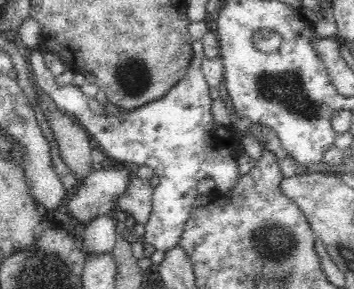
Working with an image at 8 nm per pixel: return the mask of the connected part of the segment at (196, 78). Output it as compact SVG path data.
M31 49L30 57L27 60L32 71L31 74L35 75L35 77L32 77L33 82L39 85L41 90L49 95L62 111L72 116L77 123L83 126L89 136L92 137L92 142L96 141L96 147L105 155L123 164L136 163L136 167L146 166L155 171L155 174L159 177L159 183L153 191L151 214L145 223L143 236L144 243L150 244L157 251L164 251L165 253L181 245L181 235L190 212L194 209L194 197L198 195L196 191L198 181L210 175L212 179L218 181L216 187L230 190L241 176L236 157L240 155L238 146L242 143L242 139L236 139L234 133L230 133L230 131L228 131L228 139L214 139L212 137L214 123L212 123L212 115L210 115L210 105L212 105L209 96L210 87L201 68L205 59L202 55L194 56L188 66L186 75L175 82L162 97L155 98L154 101L144 102L142 105L128 110L128 113L106 115L106 117L98 115L98 110L82 94L80 87L73 84L64 86L56 84L56 76L46 67L42 51Z

